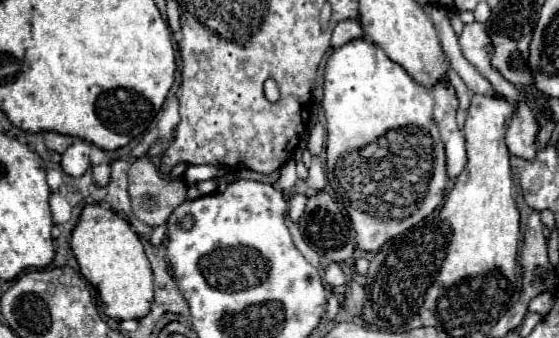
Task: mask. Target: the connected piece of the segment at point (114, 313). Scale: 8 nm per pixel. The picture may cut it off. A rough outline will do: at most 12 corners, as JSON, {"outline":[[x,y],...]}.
{"outline":[[84,205],[70,247],[112,319],[148,313],[152,269],[126,219]]}

